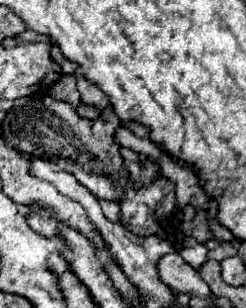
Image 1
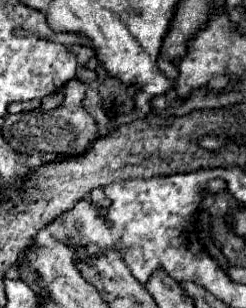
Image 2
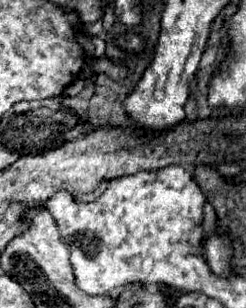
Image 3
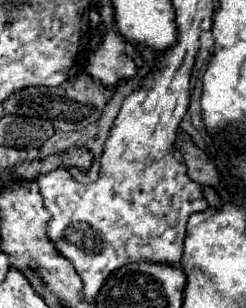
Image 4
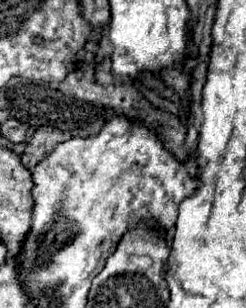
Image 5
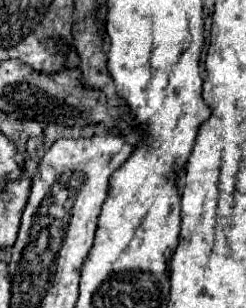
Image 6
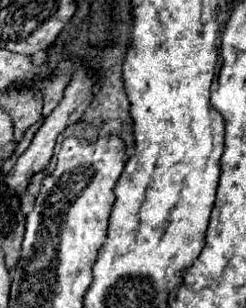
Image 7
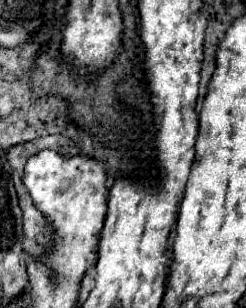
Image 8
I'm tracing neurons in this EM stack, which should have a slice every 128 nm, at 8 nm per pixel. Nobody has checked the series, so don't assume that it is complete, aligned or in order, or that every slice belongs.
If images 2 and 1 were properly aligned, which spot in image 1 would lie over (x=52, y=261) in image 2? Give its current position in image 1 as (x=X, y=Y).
(x=49, y=263)

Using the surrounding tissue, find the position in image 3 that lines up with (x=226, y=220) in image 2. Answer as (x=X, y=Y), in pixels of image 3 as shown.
(x=224, y=218)

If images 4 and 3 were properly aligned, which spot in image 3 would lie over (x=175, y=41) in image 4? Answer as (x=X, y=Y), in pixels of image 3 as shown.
(x=172, y=38)

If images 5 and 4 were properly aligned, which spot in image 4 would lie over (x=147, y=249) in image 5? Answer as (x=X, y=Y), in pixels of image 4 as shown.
(x=154, y=246)

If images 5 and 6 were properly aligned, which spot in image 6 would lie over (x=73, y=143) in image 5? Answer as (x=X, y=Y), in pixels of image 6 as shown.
(x=74, y=144)

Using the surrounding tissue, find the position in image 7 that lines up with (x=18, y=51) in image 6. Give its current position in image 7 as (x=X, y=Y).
(x=28, y=47)

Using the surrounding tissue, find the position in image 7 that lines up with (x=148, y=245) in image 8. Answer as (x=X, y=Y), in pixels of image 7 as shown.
(x=155, y=243)

